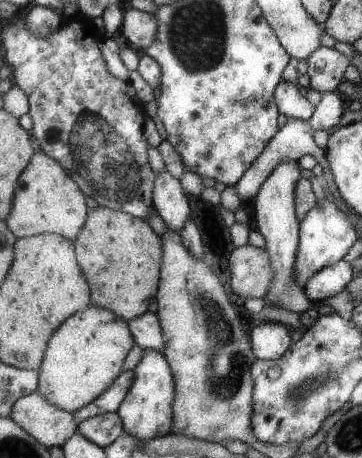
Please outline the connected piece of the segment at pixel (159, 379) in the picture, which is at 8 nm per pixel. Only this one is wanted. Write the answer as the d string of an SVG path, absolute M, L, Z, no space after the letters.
M143 349L142 356L133 368L134 382L127 390L116 414L121 418L124 432L143 441L158 438L171 429L171 402L174 402L174 376L164 355L155 350Z

